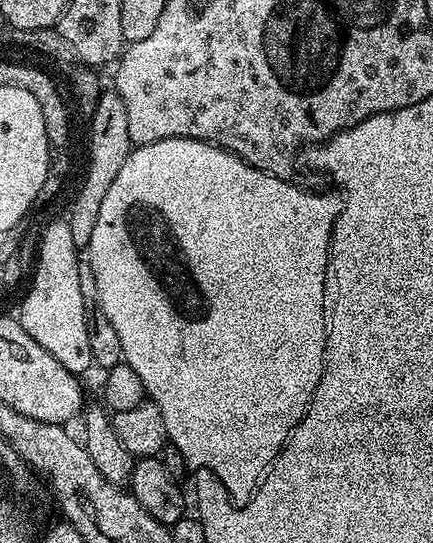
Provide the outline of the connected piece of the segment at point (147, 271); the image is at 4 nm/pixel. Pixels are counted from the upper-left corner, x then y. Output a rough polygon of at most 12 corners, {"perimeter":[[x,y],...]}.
{"perimeter":[[135,146],[86,261],[188,467],[311,407],[338,193]]}

